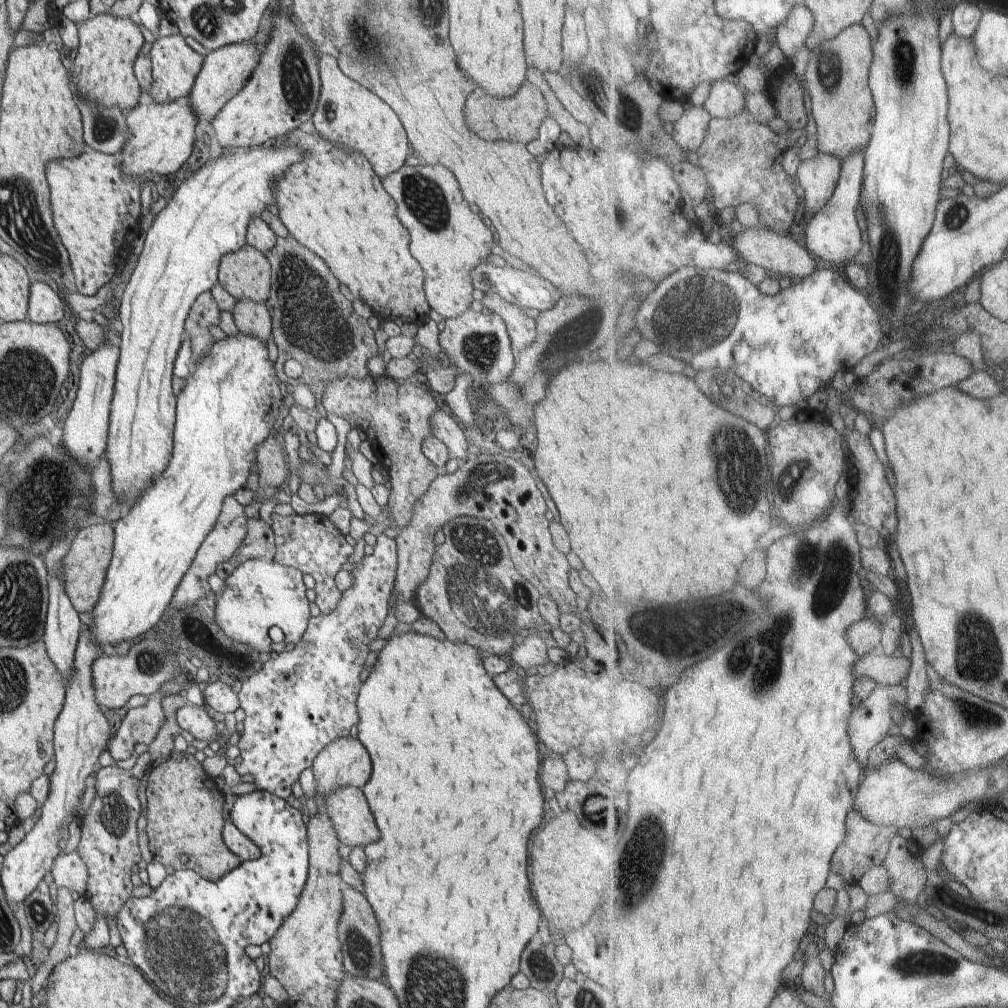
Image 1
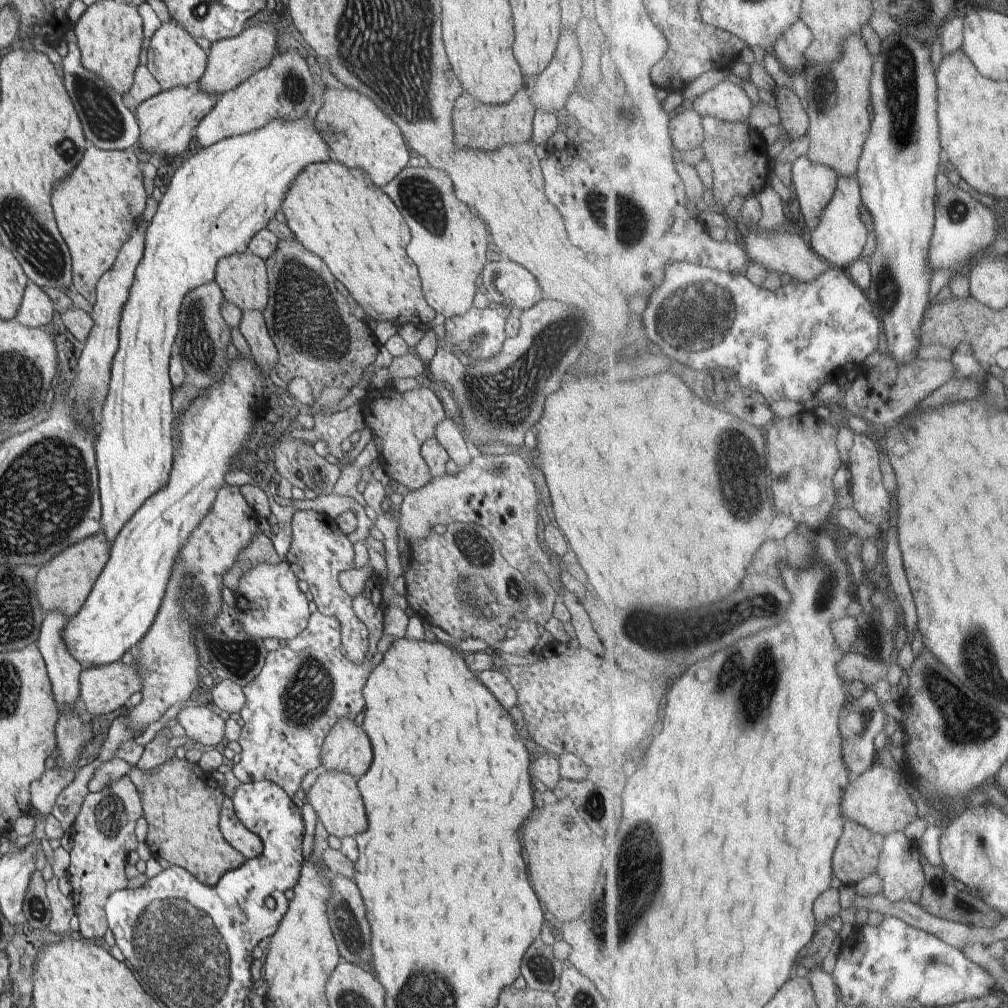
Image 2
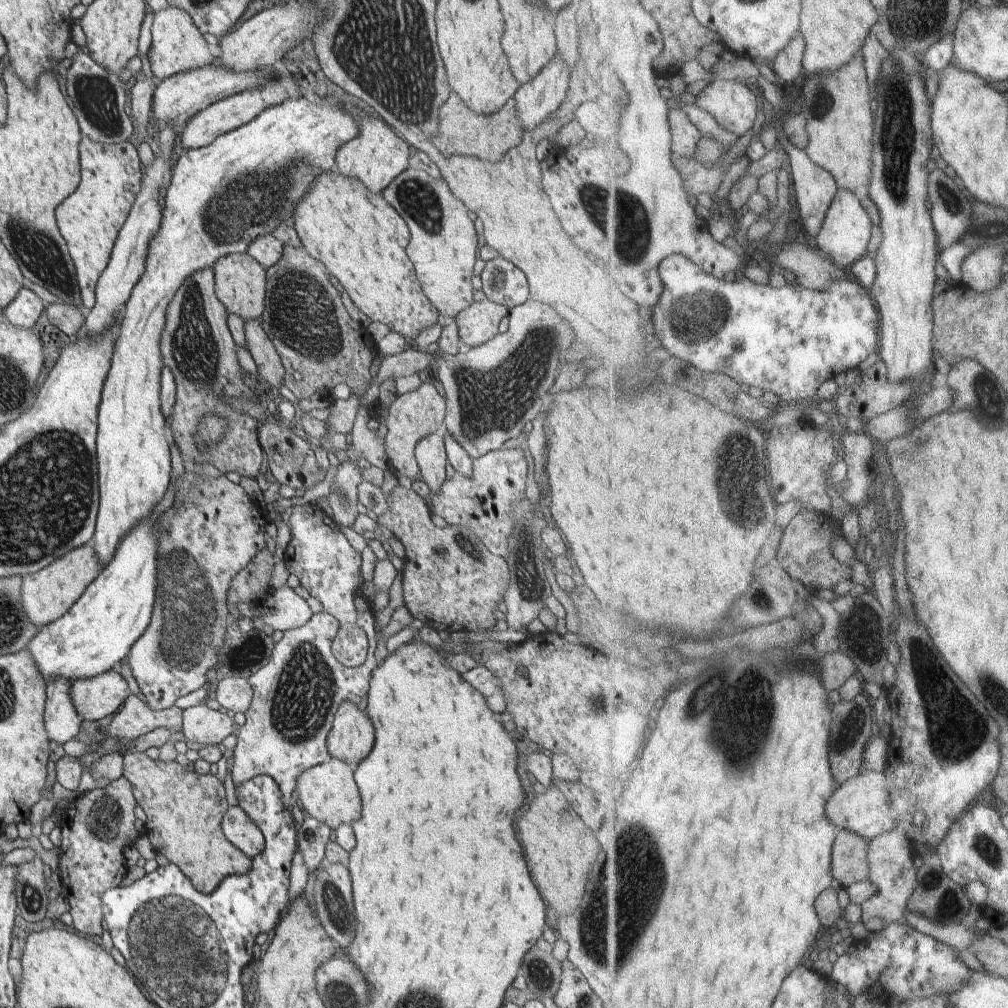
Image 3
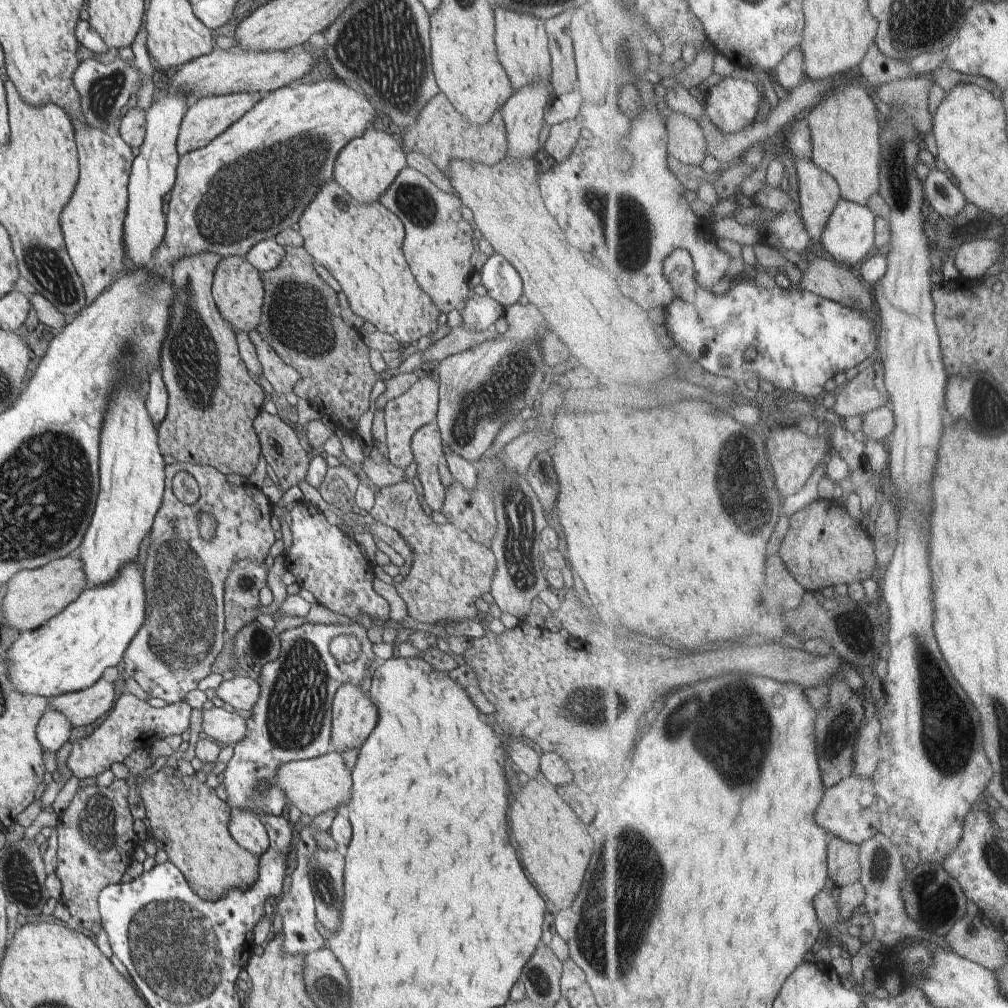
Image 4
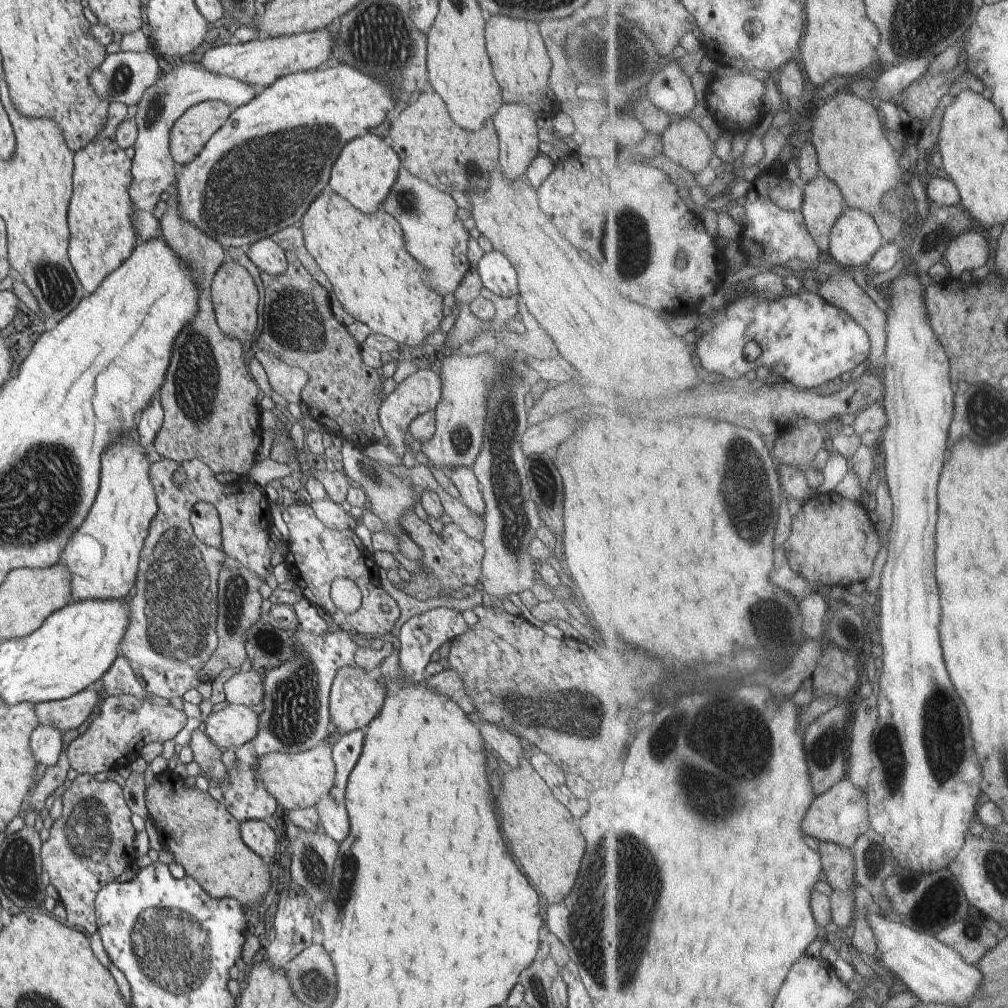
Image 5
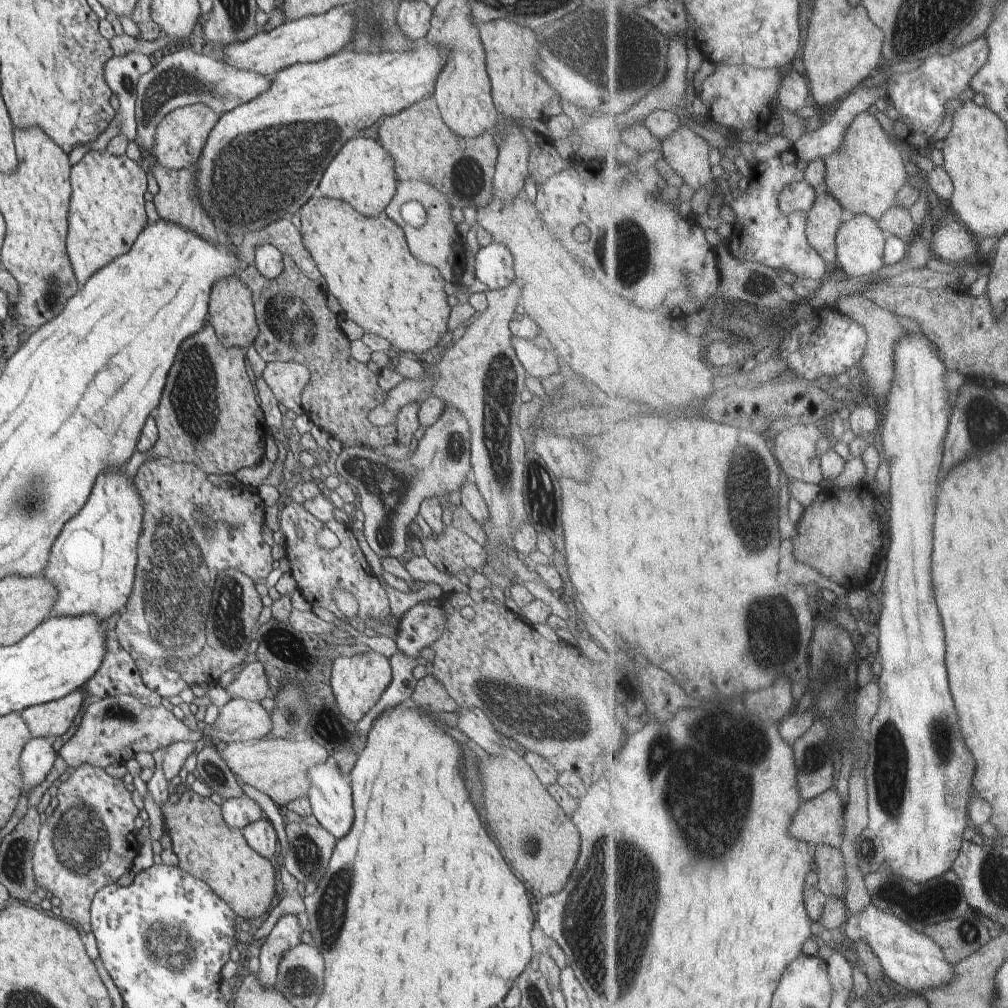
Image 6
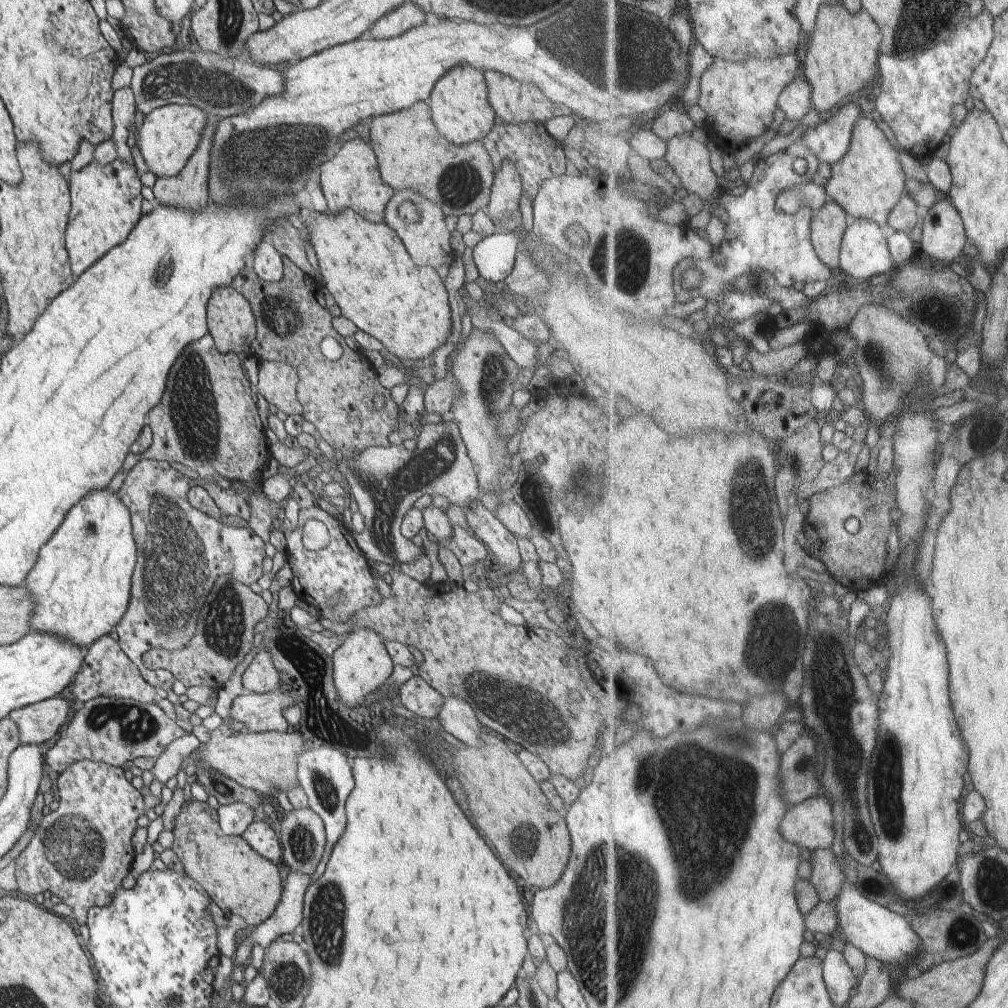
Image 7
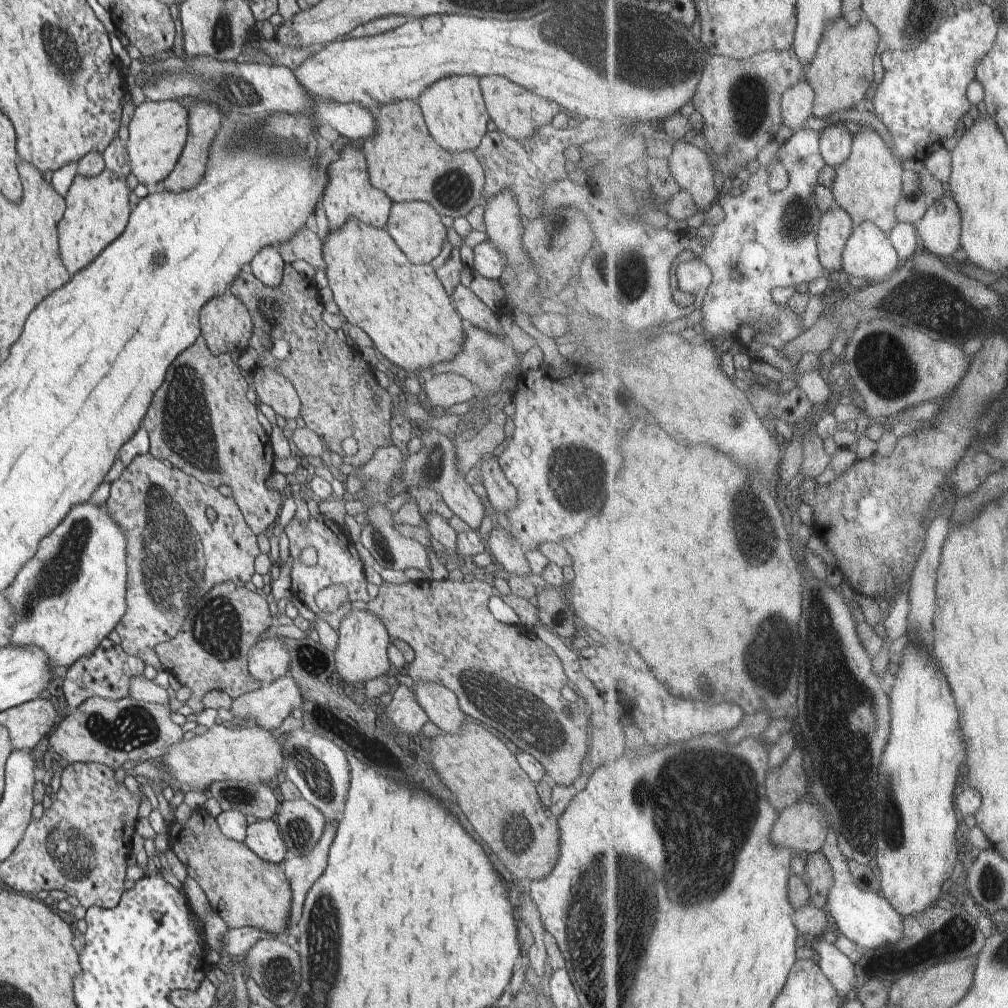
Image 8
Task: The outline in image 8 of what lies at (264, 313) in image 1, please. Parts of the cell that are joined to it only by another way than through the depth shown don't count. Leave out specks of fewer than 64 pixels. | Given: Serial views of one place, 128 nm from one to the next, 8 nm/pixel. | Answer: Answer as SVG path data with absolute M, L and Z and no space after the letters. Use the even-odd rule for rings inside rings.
M260 366L254 374L254 390L258 401L267 404L282 418L301 416L301 400L294 385L271 366Z

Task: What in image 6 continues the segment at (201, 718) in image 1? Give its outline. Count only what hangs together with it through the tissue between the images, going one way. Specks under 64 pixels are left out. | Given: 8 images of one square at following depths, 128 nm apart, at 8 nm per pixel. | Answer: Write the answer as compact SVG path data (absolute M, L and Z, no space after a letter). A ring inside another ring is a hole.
M231 699L219 708L219 717L208 727L209 742L216 746L264 739L271 731L269 713L254 701Z

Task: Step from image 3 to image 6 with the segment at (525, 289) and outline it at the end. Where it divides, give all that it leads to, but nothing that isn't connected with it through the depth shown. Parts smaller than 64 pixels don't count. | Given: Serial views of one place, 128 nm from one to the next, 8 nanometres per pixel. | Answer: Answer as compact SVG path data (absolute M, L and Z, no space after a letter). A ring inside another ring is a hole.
M496 241L480 247L475 259L475 274L490 291L510 286L515 278L512 253Z

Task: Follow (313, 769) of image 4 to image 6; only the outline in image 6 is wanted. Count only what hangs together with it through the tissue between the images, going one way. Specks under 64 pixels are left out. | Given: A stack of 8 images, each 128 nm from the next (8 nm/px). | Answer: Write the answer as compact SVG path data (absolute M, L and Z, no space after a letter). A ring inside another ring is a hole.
M314 737L286 739L259 739L253 742L233 742L218 746L221 757L231 768L231 771L240 776L243 782L250 784L270 796L282 810L292 801L306 797L311 784L307 777L308 771L315 766L324 764L331 756L331 749L320 739Z

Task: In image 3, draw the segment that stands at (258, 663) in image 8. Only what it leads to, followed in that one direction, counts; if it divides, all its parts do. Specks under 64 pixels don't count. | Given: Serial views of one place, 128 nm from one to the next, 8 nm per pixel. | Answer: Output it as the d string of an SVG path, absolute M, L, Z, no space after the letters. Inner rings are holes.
M221 676L216 690L216 700L225 706L226 710L232 712L243 712L248 710L253 697L253 690L247 679L236 676Z

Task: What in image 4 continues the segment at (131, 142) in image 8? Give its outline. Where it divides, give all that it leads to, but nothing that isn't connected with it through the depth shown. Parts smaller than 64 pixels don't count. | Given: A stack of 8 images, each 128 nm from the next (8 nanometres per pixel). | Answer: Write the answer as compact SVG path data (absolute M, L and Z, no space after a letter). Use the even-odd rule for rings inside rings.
M232 93L201 98L191 102L186 108L179 128L177 138L177 153L184 156L190 151L202 150L209 142L212 142L219 134L222 134L231 124L240 120L263 95L255 93Z

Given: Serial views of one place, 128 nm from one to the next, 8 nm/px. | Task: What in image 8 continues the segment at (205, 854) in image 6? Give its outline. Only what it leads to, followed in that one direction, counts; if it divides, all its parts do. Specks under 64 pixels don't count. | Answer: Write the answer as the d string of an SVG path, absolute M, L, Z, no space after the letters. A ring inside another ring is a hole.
M203 807L192 811L182 824L178 850L188 858L188 874L204 890L211 910L217 912L230 929L256 927L276 938L284 938L288 934L292 891L282 865L260 858L245 841L224 836L217 819Z

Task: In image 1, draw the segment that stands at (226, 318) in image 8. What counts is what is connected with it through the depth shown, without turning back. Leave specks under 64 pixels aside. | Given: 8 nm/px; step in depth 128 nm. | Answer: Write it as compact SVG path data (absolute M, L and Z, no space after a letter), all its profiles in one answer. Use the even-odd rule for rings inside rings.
M246 244L240 250L226 253L219 264L219 283L235 300L250 299L264 303L271 289L271 264L267 256L257 248Z

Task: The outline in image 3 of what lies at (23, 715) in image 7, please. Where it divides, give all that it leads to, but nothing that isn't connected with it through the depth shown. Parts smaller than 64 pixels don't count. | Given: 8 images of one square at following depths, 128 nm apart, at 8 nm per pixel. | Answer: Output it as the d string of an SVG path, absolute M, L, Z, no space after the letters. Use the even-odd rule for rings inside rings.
M113 669L90 678L76 679L71 684L71 697L78 714L92 722L117 712L130 694L124 677Z

